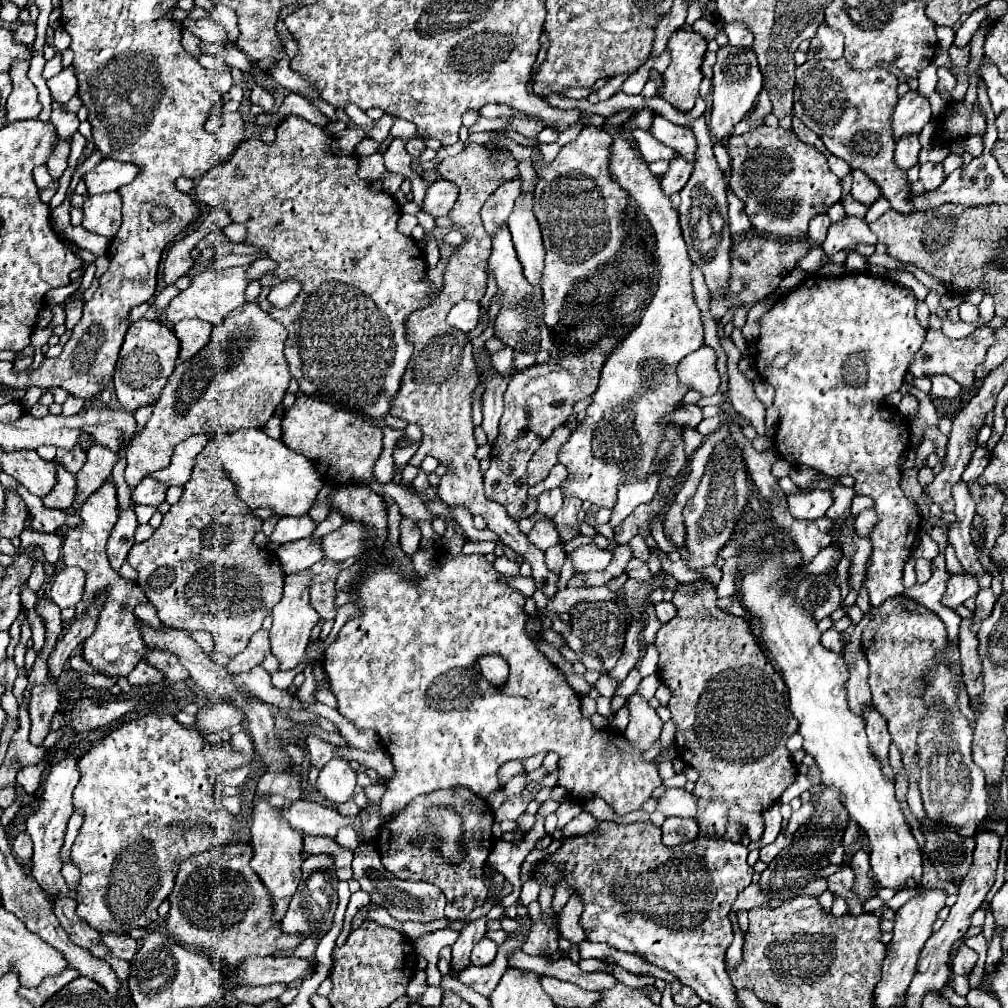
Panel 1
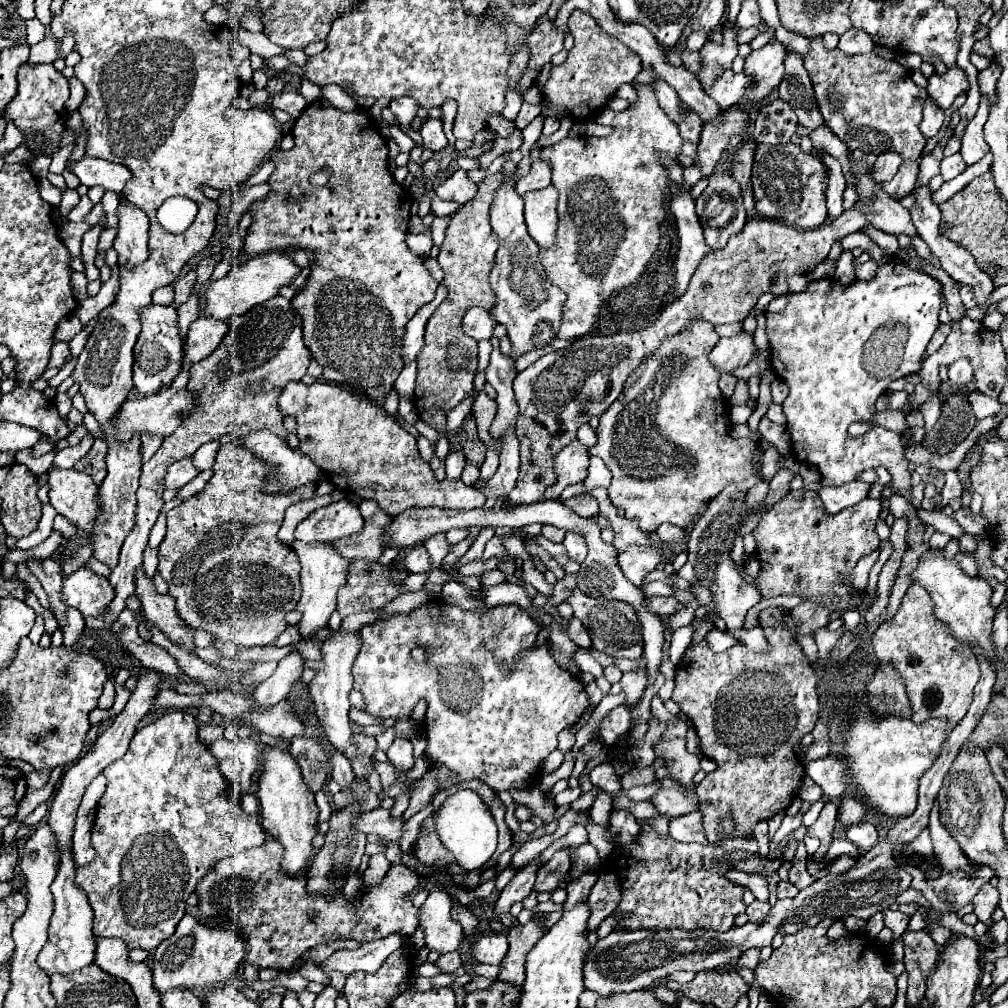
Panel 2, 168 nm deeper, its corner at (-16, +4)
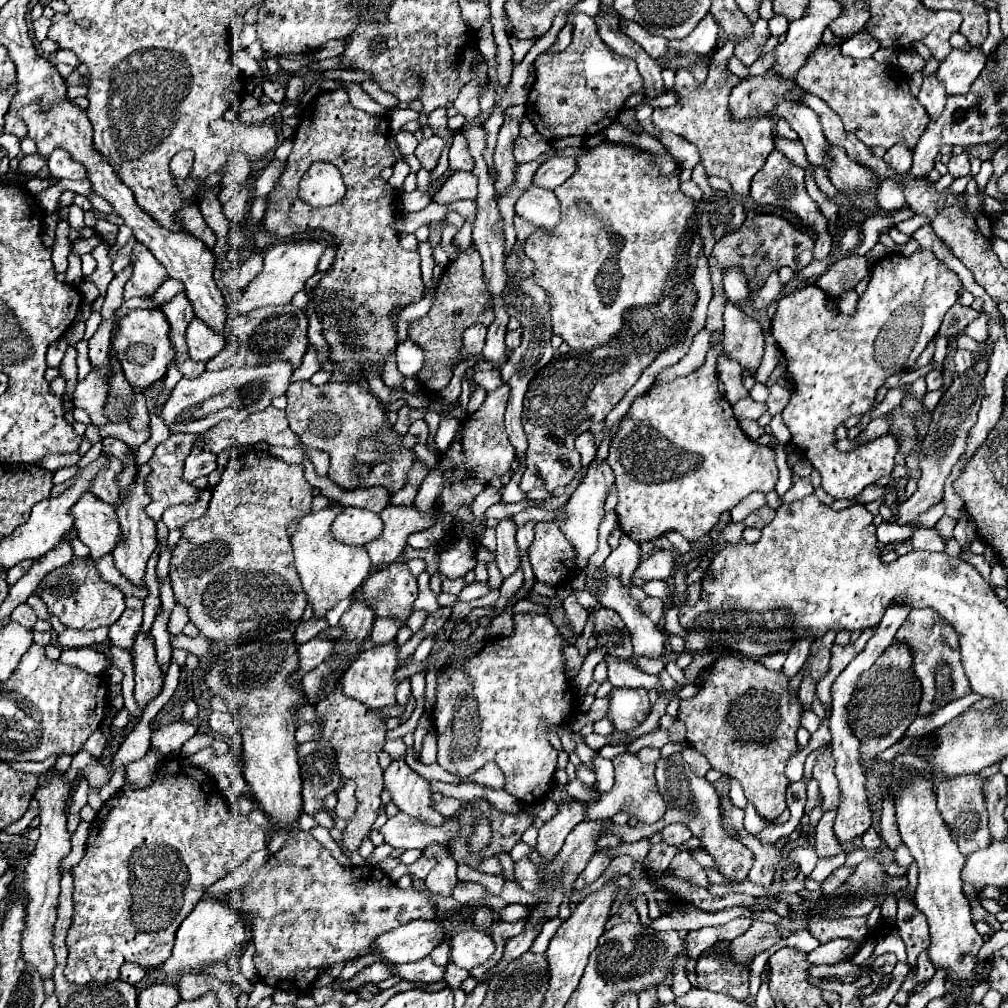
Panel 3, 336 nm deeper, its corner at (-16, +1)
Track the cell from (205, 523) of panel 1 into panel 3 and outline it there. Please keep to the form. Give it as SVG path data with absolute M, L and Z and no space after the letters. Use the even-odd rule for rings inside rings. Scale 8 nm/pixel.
M250 451L230 459L222 473L222 481L212 491L208 511L182 527L182 539L174 547L170 561L174 597L188 609L190 621L208 639L230 641L238 633L248 633L272 621L282 623L284 617L290 617L290 623L296 623L302 617L308 601L294 567L288 525L310 513L312 497L312 485L304 479L302 465L288 465L264 451Z

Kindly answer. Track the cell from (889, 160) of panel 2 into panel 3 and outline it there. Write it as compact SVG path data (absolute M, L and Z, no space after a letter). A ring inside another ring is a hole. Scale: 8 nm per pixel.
M896 143L892 145L886 155L884 161L894 169L894 171L904 171L908 173L912 167L912 149L906 147L906 143Z

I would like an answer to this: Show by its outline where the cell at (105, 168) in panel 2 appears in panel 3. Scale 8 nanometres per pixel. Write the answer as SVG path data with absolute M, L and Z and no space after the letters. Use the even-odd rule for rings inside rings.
M64 149L52 151L52 155L48 157L48 167L52 177L56 179L86 179L84 165L76 163Z

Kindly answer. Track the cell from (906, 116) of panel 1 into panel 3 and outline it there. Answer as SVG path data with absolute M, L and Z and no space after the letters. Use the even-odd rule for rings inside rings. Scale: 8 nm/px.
M972 47L970 51L952 49L938 69L938 79L946 85L948 95L968 93L986 61L988 55L984 55L980 47Z

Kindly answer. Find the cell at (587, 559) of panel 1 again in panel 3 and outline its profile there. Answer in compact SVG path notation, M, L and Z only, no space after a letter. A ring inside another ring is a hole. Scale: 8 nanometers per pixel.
M658 549L654 555L648 555L646 559L640 561L634 575L634 585L640 587L652 579L668 579L672 577L672 569L674 569L672 549Z

